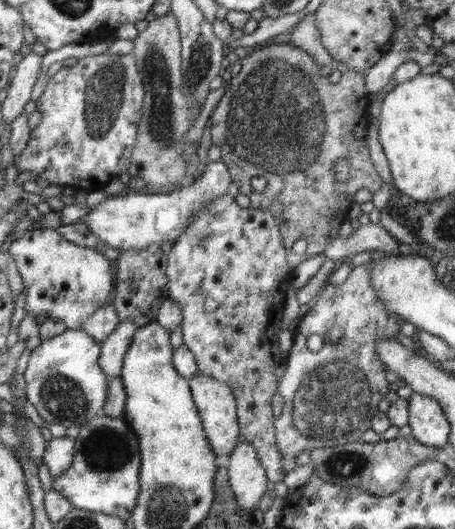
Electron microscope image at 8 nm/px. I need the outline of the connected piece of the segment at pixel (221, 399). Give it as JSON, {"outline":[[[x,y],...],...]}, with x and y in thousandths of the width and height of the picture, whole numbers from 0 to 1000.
{"outline":[[[437,701],[413,722],[435,784],[444,792],[448,822],[459,843],[466,845],[466,854],[475,862],[503,860],[514,845],[527,837],[527,805],[523,803],[519,754],[510,747],[510,735],[497,724],[484,724],[475,716],[444,709],[444,703]]]}

